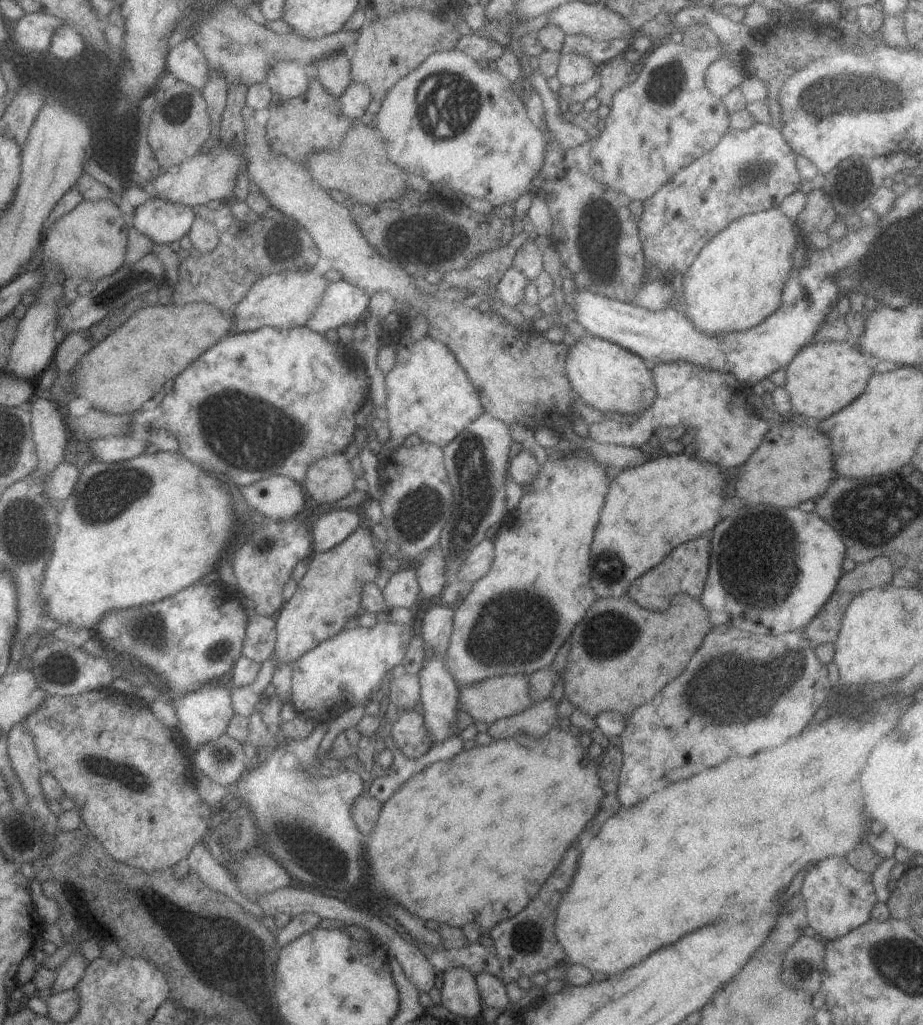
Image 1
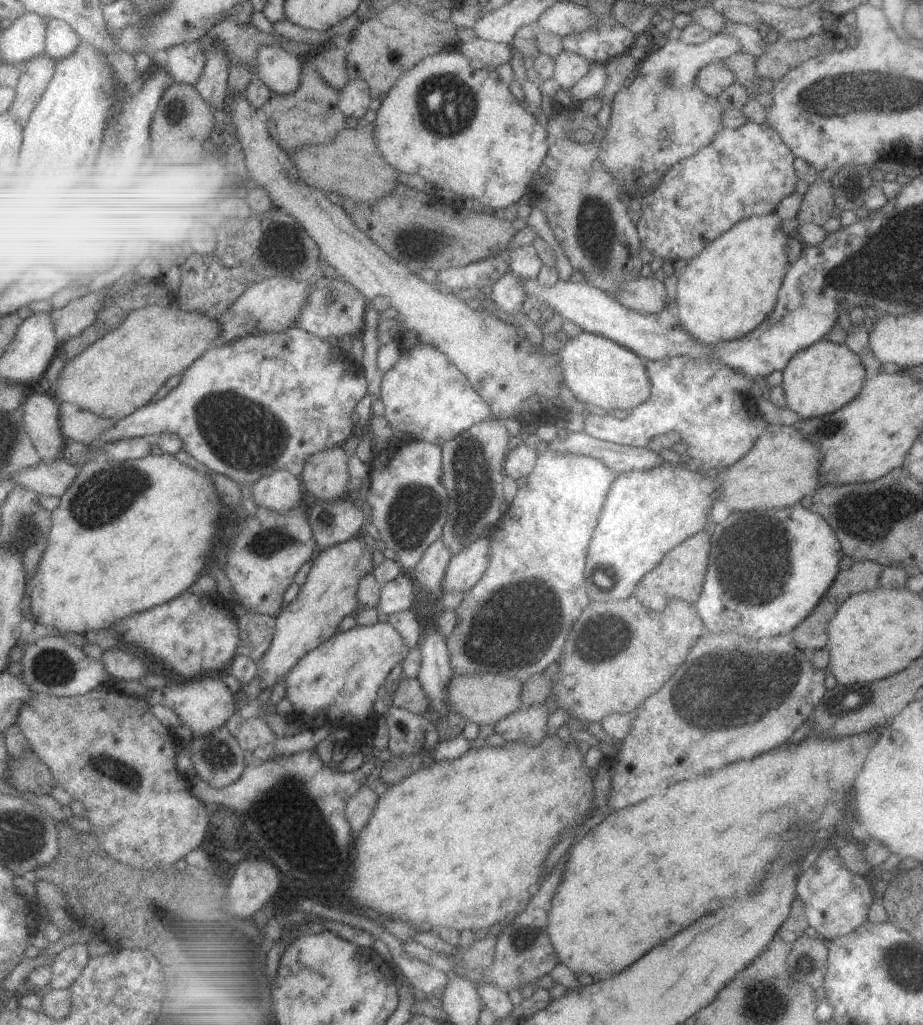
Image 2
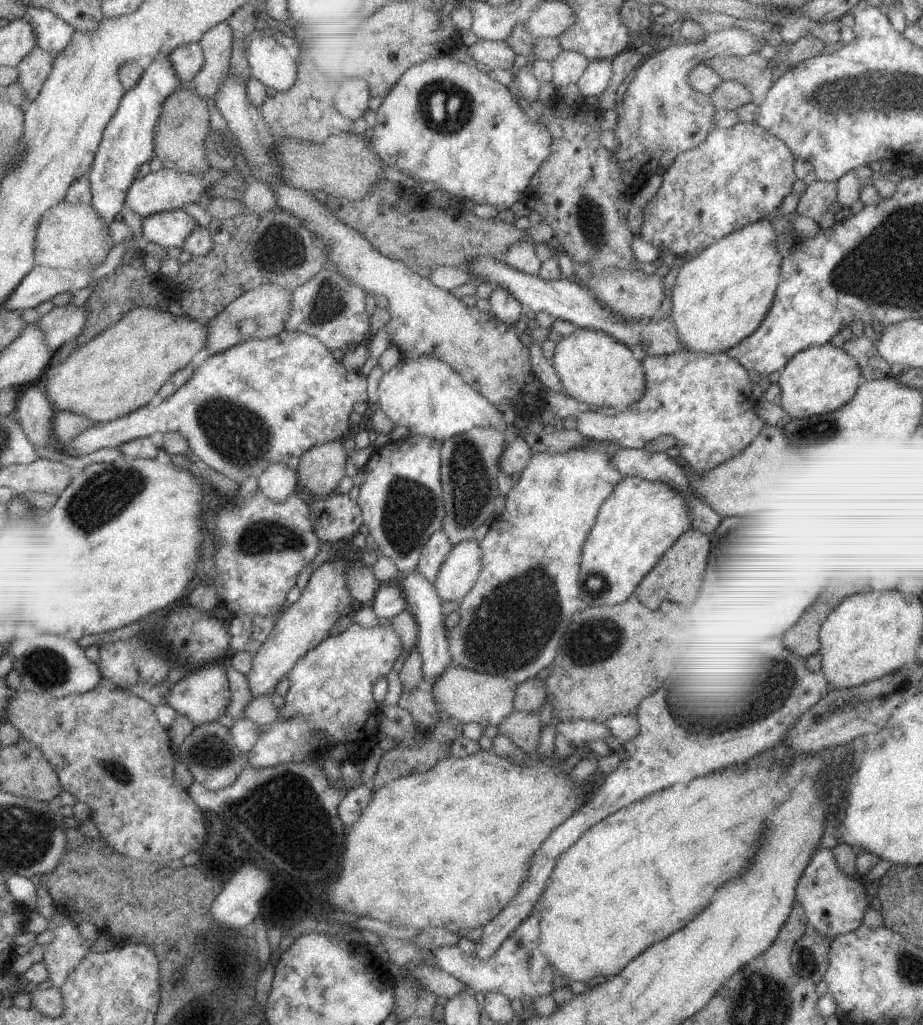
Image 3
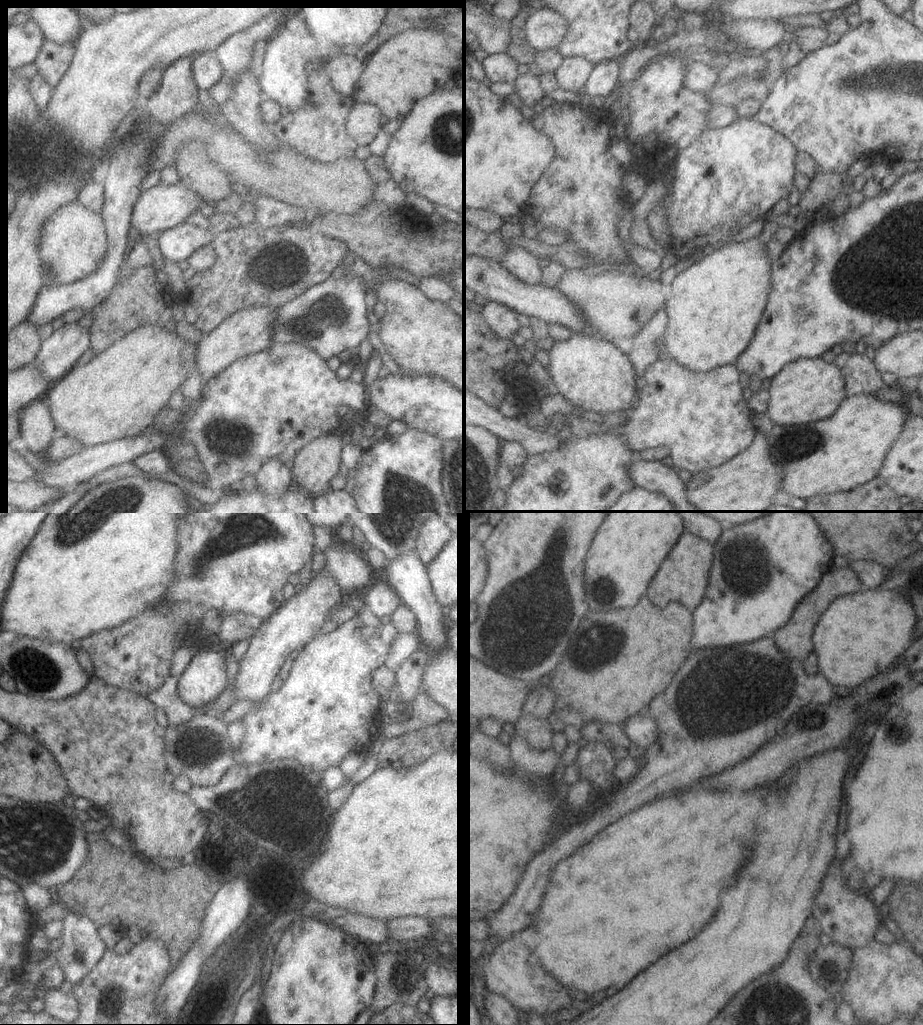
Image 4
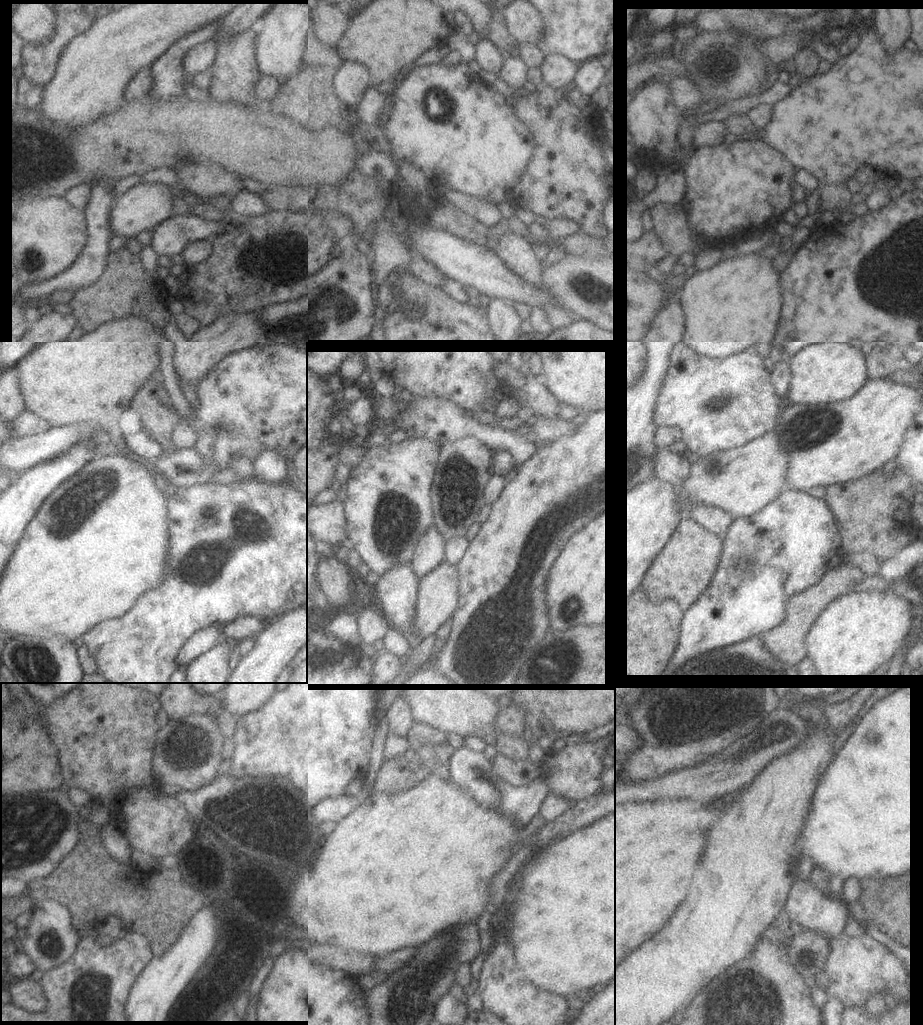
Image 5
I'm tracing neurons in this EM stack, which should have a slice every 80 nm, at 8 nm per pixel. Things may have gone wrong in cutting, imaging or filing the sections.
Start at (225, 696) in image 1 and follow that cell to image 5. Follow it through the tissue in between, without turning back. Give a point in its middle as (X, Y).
(206, 676)

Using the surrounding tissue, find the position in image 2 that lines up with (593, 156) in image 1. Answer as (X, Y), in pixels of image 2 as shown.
(593, 156)

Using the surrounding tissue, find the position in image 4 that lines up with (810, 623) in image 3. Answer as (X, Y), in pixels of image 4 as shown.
(809, 619)

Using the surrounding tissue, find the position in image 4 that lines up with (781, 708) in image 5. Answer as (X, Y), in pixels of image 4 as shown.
(806, 699)

